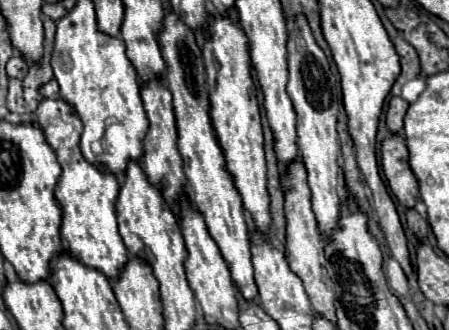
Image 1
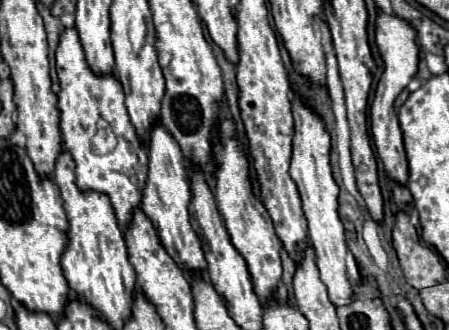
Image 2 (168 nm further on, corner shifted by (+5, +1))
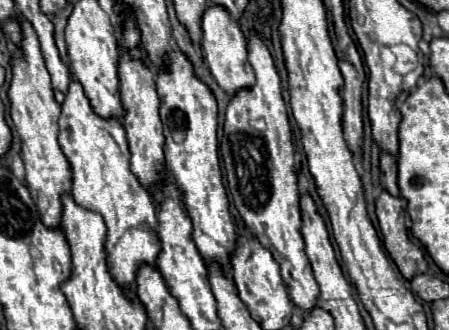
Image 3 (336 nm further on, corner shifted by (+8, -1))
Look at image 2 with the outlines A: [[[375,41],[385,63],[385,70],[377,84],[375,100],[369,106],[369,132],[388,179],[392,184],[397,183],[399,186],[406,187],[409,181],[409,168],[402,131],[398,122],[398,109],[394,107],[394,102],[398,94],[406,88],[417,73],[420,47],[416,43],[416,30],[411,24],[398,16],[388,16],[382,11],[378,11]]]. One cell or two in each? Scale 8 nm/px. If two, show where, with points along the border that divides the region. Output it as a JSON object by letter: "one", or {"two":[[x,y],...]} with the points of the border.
{"A":"one"}

